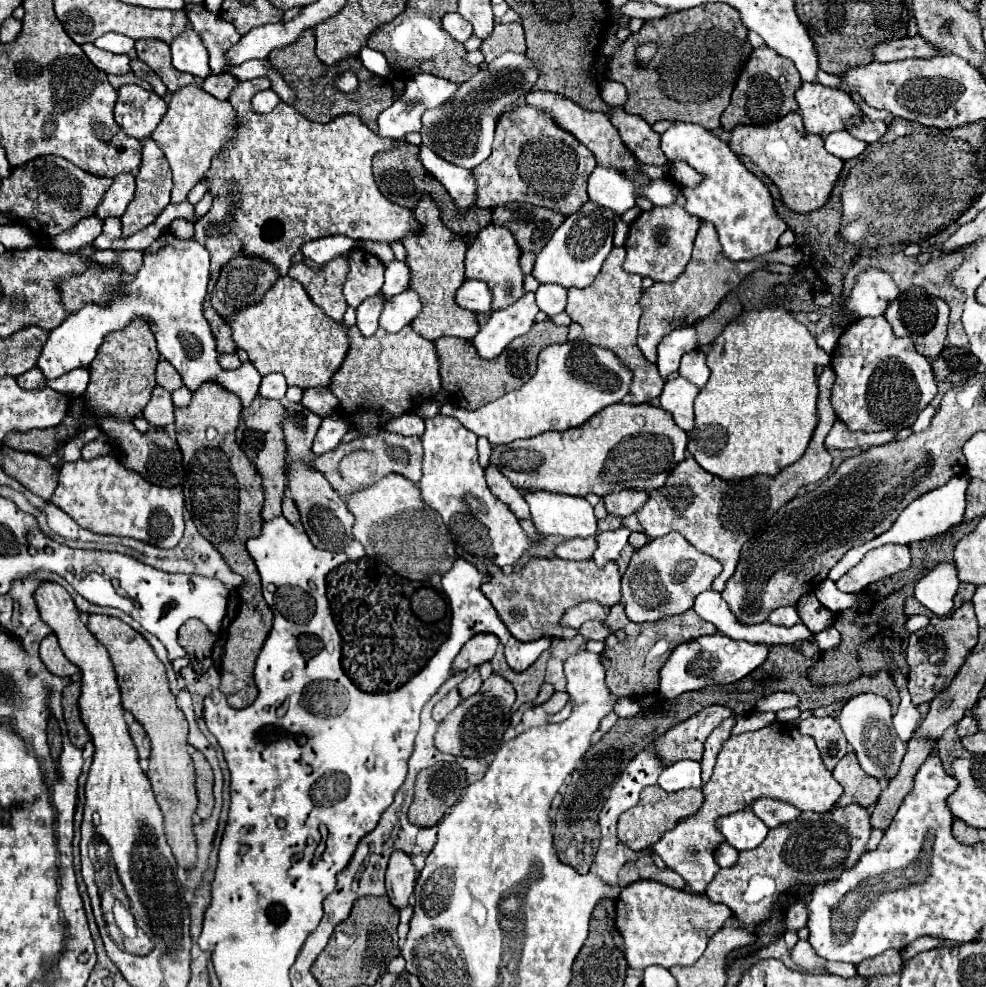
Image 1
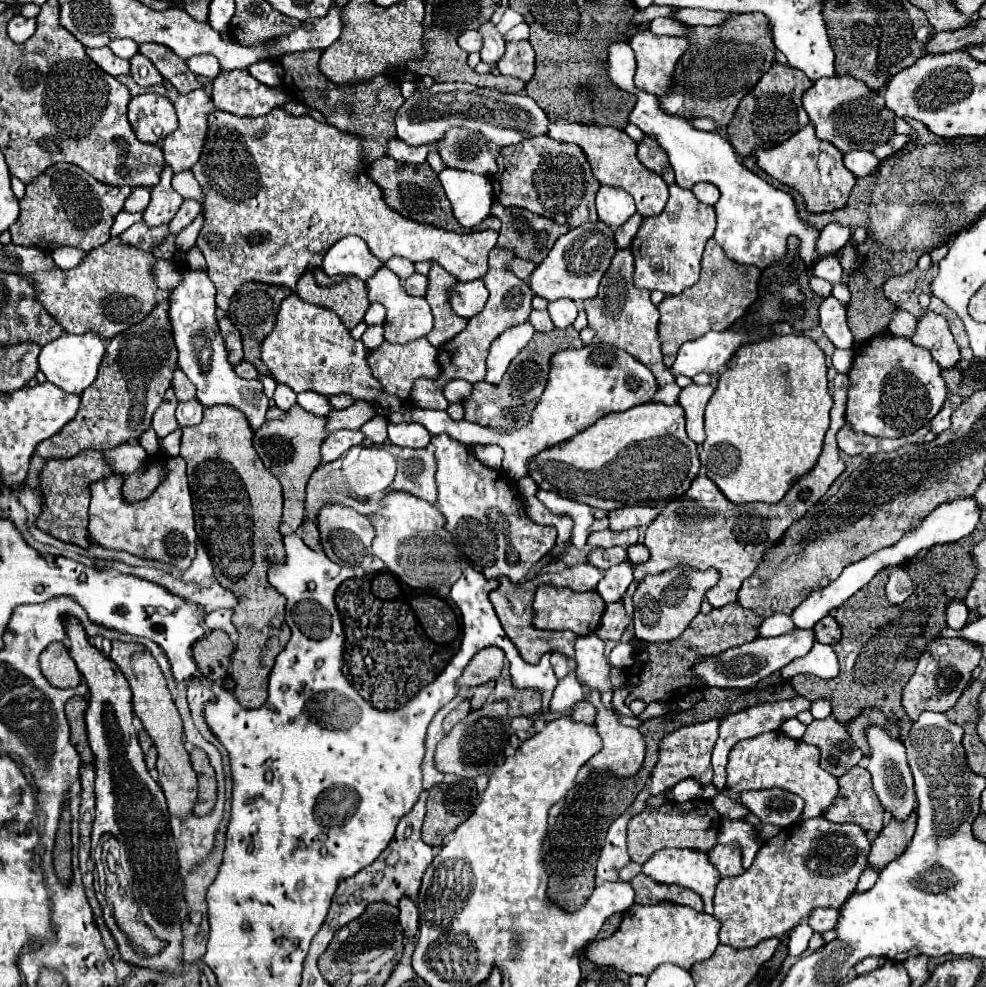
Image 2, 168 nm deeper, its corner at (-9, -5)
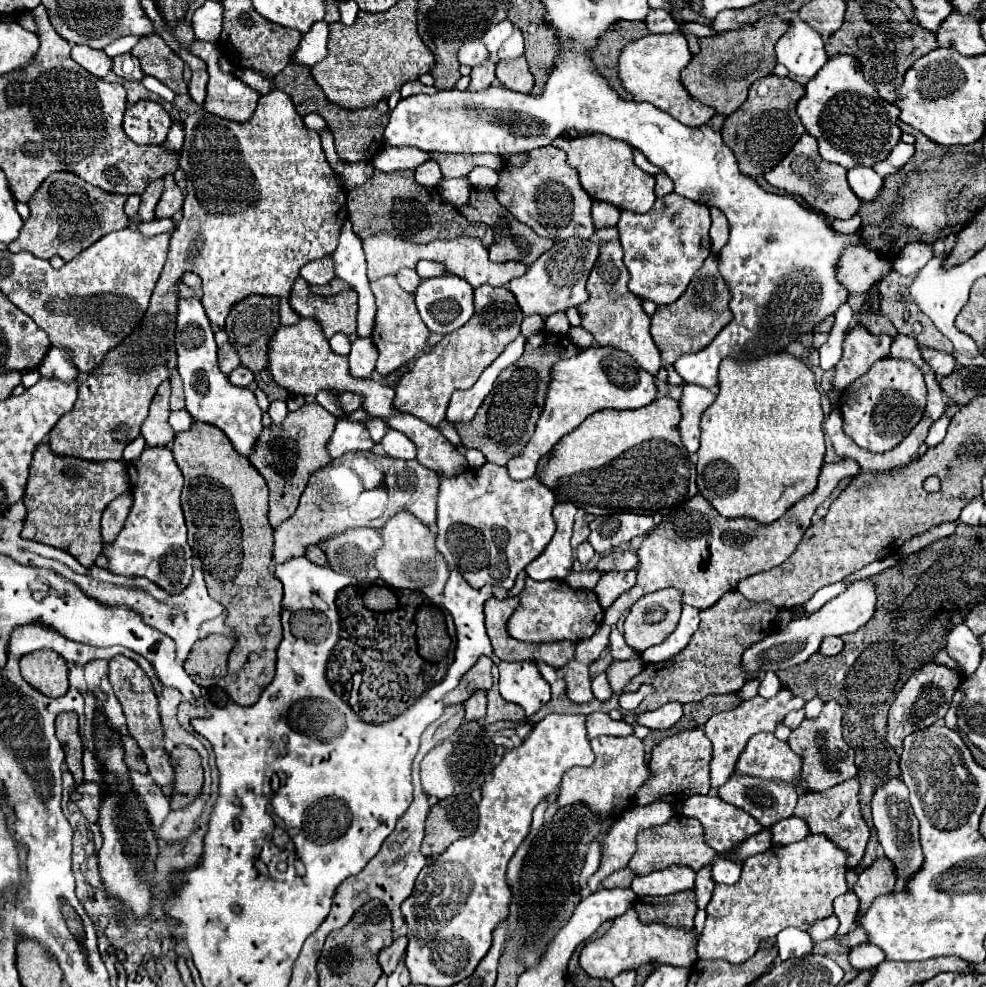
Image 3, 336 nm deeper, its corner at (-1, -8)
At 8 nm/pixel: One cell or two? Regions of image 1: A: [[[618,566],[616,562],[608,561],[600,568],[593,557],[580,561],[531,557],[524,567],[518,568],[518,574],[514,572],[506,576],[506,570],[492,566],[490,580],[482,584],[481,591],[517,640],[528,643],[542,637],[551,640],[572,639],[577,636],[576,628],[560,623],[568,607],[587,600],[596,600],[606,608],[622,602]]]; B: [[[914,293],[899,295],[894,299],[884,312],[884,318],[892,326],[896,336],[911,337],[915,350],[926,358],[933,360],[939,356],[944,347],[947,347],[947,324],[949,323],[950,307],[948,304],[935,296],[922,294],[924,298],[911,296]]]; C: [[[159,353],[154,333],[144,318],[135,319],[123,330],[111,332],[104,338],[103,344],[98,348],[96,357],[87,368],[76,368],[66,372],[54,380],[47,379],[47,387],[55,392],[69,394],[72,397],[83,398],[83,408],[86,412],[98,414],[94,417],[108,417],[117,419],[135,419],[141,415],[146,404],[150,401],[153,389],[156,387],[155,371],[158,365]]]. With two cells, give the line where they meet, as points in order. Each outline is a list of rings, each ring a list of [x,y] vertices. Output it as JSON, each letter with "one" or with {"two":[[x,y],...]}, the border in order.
{"A":"one","B":"one","C":{"two":[[87,369],[89,380],[84,389],[83,398]]}}

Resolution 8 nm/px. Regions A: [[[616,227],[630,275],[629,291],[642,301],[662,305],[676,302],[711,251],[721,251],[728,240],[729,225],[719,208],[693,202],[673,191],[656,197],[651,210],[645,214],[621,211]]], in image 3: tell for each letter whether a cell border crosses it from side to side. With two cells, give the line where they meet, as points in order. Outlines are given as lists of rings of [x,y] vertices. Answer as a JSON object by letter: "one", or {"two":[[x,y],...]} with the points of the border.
{"A":{"two":[[708,206],[711,220],[709,234],[712,250]]}}

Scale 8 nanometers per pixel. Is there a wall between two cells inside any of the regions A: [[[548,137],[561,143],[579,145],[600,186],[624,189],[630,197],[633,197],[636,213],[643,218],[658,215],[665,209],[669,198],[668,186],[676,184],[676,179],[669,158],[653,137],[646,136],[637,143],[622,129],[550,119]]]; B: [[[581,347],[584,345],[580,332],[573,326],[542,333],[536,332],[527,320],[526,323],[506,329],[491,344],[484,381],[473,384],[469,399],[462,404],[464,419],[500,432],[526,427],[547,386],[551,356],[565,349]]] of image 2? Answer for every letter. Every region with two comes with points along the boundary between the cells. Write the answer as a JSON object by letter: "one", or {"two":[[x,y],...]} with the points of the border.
{"A":{"two":[[638,143],[637,157],[648,168],[656,172],[667,186]]},"B":{"two":[[536,332],[510,361],[500,381],[496,384],[484,381]]}}

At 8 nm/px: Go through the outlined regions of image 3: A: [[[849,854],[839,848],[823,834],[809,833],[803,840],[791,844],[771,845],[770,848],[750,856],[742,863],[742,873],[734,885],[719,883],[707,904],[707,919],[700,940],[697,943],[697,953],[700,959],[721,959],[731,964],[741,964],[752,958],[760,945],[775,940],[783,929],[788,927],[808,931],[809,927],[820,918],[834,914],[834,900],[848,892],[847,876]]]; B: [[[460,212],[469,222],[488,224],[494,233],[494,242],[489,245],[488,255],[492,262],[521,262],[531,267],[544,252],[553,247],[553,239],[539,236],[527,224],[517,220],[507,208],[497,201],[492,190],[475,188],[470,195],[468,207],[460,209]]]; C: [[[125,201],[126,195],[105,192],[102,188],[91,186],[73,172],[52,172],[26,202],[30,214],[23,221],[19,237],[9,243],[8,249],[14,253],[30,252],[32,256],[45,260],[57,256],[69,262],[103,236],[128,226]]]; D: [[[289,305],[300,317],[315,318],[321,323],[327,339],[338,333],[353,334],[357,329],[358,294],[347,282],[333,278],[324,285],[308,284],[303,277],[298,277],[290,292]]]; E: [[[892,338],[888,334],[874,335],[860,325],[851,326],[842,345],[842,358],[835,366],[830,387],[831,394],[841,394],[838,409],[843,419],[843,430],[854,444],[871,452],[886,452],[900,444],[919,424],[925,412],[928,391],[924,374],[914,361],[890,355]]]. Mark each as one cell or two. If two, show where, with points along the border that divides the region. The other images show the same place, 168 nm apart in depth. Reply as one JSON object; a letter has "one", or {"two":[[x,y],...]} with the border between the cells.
{"A":"one","B":"one","C":"one","D":{"two":[[310,285],[308,287],[310,291],[326,296],[333,295],[349,287]]},"E":{"two":[[889,355],[878,359],[840,393]]}}

